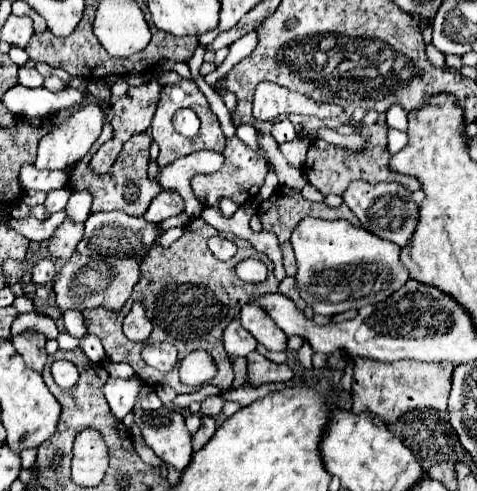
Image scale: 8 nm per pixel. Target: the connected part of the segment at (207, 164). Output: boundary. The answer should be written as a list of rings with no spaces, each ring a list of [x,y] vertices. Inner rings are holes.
[[[209,150],[193,152],[183,158],[177,158],[173,164],[165,166],[163,170],[159,168],[159,184],[165,190],[175,190],[185,200],[187,216],[197,218],[203,206],[195,200],[189,182],[195,174],[213,174],[221,170],[221,164],[223,164],[223,154],[219,152],[209,152]]]

